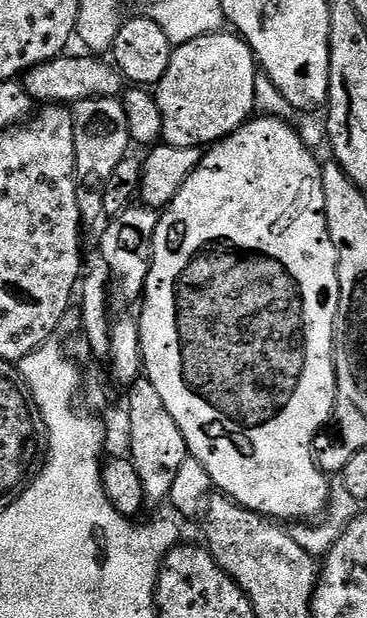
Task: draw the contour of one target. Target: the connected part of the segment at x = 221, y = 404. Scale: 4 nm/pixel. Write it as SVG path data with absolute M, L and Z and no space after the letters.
M259 114L236 132L230 132L224 140L206 149L199 166L193 170L193 174L189 174L189 178L185 178L185 186L181 186L170 204L162 209L151 247L147 287L143 289L141 297L143 313L137 316L145 378L153 382L157 394L161 394L169 414L173 414L173 422L181 426L188 453L194 460L201 462L201 466L205 466L212 485L222 495L230 496L250 512L258 512L260 516L279 522L305 522L318 517L326 512L327 501L331 499L329 476L319 469L315 461L315 439L327 423L332 423L335 415L335 326L341 320L339 259L325 218L323 164L307 149L306 142L299 137L293 125L278 116Z

